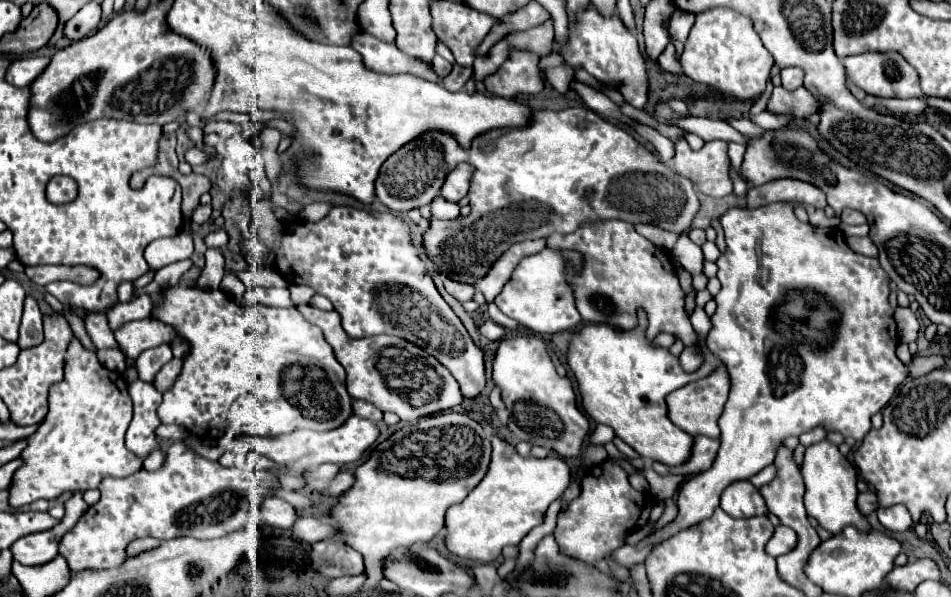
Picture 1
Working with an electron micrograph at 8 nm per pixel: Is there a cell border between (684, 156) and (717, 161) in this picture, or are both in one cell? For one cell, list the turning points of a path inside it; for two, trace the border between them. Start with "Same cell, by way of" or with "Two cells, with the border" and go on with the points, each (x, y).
Same cell, by way of (714, 161)

